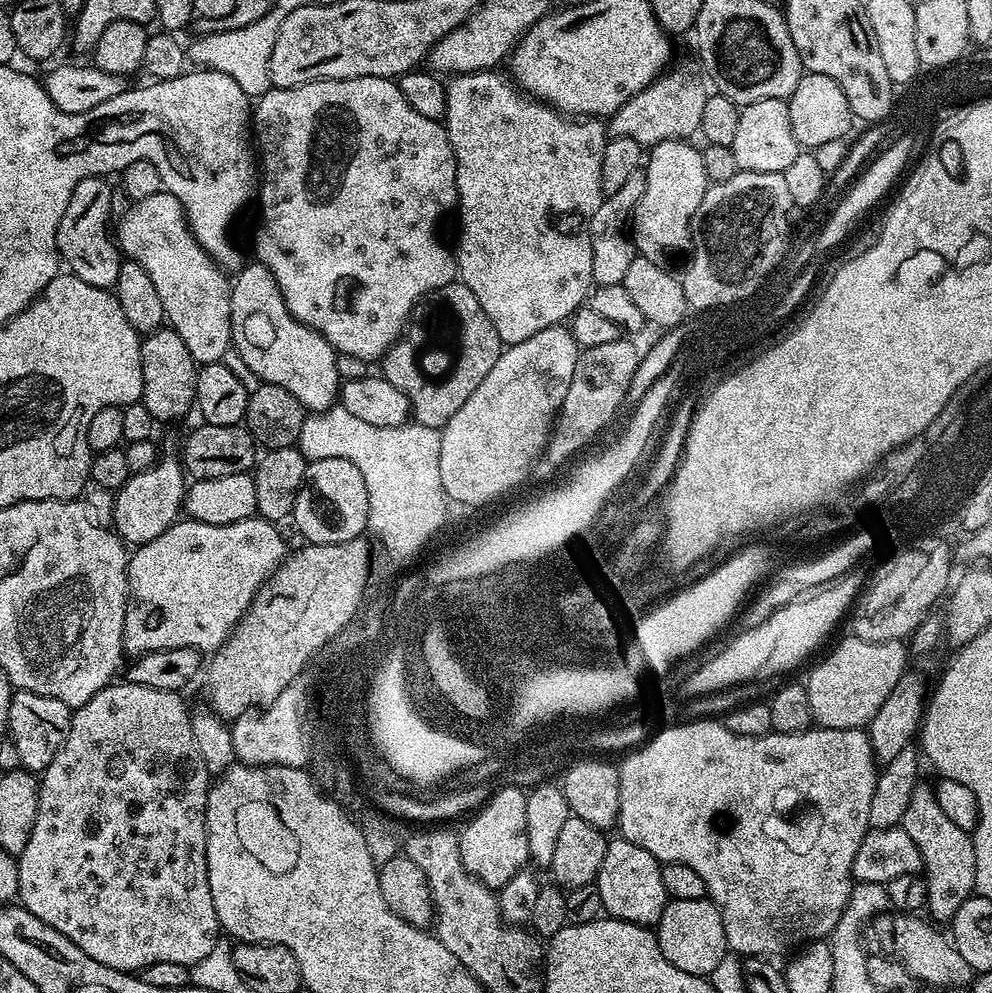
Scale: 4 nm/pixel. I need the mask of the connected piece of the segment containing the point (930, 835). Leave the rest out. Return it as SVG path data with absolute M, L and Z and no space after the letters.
M918 783L911 794L902 826L906 834L910 834L914 846L918 846L918 854L922 854L922 875L928 882L927 915L936 922L950 922L954 914L958 914L962 902L966 902L973 895L976 886L974 846L969 832L962 830L962 826L954 826L954 822L950 822L950 818L942 814L942 806L938 806L935 791L924 784Z

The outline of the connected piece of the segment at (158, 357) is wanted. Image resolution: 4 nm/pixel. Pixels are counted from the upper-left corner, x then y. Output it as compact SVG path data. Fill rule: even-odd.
M161 326L140 341L142 354L142 394L140 400L150 410L153 421L180 420L196 403L196 359L186 350L186 342L171 326Z

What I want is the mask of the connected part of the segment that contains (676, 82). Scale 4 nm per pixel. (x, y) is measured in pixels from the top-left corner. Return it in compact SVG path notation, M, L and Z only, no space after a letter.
M674 68L661 72L653 84L634 94L630 102L607 117L606 132L609 137L634 138L634 142L642 146L651 146L667 140L688 140L699 133L702 106L706 106L709 98L709 93L704 92L705 81L688 68Z

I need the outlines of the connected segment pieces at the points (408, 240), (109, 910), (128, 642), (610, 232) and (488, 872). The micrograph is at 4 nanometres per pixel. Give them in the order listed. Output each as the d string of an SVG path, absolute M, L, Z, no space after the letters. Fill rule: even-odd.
M363 76L362 78L346 78L345 80L315 80L309 84L303 84L297 88L274 88L271 87L263 96L255 101L254 111L250 116L250 128L254 133L254 144L258 149L258 168L262 173L262 179L258 184L258 201L260 200L260 225L256 228L256 256L255 259L261 264L265 264L270 270L270 274L274 274L274 278L278 282L278 286L282 290L282 298L286 302L286 306L290 310L290 314L294 314L294 318L298 322L302 322L306 326L310 326L318 334L322 334L322 338L326 338L326 342L330 342L330 346L335 348L341 356L353 356L359 360L369 362L379 361L387 352L392 349L392 345L400 339L405 331L406 325L409 323L408 315L412 312L412 307L419 302L423 296L431 297L437 290L444 288L446 285L453 283L457 279L456 258L451 251L444 249L442 241L436 237L436 227L440 224L440 219L447 214L448 211L457 207L456 199L456 159L454 158L454 150L450 146L450 138L445 130L443 123L439 120L431 120L425 118L424 115L418 114L418 110L414 110L414 106L410 106L410 102L406 102L406 98L402 98L402 90L399 83L395 79L386 76Z
M113 682L107 688L98 690L90 702L75 709L70 722L70 734L66 734L62 750L54 754L54 762L50 762L50 766L46 766L39 777L38 818L34 818L30 842L26 842L18 857L18 900L22 907L34 918L42 918L46 926L58 930L58 934L66 934L66 938L70 938L78 950L90 954L94 962L102 962L102 966L110 966L119 972L140 974L146 966L154 966L154 962L178 962L189 966L197 964L216 948L222 936L218 914L214 910L214 898L210 898L206 866L206 810L210 773L206 762L202 762L198 742L194 742L190 708L184 705L184 698L179 692L150 690L150 686Z
M259 515L239 520L233 524L211 524L198 522L191 518L181 518L171 524L158 538L139 545L128 557L128 609L124 623L124 651L129 657L139 658L146 652L163 652L166 648L197 648L202 654L211 654L228 641L228 635L236 628L236 624L246 614L257 592L268 579L276 573L277 568L284 563L289 555L290 547L284 541L273 521L261 518Z
M644 168L634 170L630 179L618 190L607 193L604 201L594 210L594 214L588 223L588 233L592 243L592 282L596 286L614 286L623 284L626 278L626 270L630 262L638 255L633 237L626 229L629 227L632 212L636 204L642 198L646 190L646 174ZM624 228L625 232L624 233Z
M516 786L501 788L504 788L501 792L496 790L491 793L490 799L476 813L481 812L465 826L464 832L459 833L460 853L466 870L485 888L493 890L506 886L506 882L510 882L510 878L514 878L514 874L529 863L526 842L527 795L523 791L520 793L521 789Z

